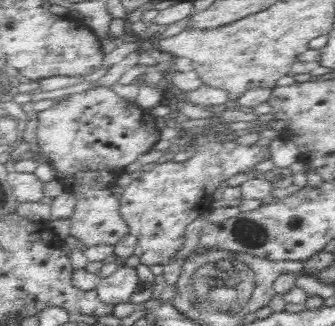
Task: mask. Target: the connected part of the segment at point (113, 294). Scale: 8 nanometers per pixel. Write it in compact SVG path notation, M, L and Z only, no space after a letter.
M122 263L116 272L101 279L94 290L104 303L118 305L129 301L137 288L138 280L136 269L130 269Z

